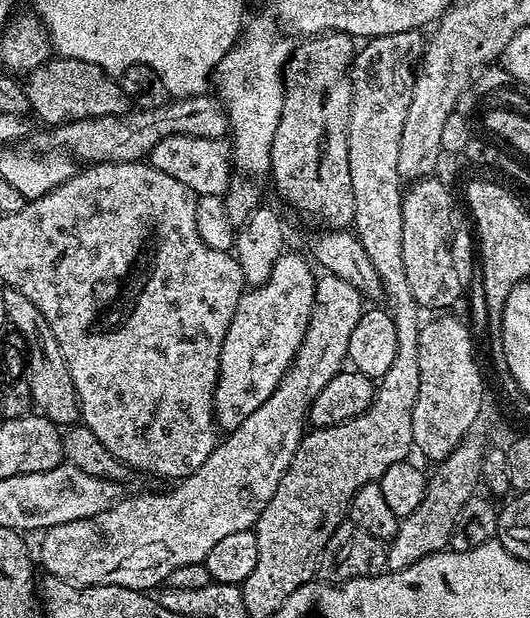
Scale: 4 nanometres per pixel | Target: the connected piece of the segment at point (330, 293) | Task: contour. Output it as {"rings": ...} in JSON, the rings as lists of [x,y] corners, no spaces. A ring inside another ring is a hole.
{"rings":[[[319,274],[314,284],[312,317],[308,321],[304,341],[296,357],[290,362],[290,368],[284,373],[280,385],[276,385],[272,397],[268,397],[268,401],[264,401],[264,405],[260,405],[260,409],[256,409],[256,413],[252,413],[252,417],[248,417],[244,425],[229,432],[215,447],[208,461],[204,461],[204,465],[196,469],[196,473],[171,486],[174,487],[171,491],[166,491],[163,495],[138,495],[135,499],[123,497],[116,505],[104,509],[104,513],[46,528],[41,536],[45,574],[84,587],[116,585],[133,591],[149,592],[165,584],[172,569],[180,569],[180,565],[205,563],[209,551],[222,538],[231,533],[251,530],[268,501],[272,501],[272,493],[276,493],[276,485],[280,477],[284,477],[300,445],[308,427],[312,401],[316,401],[320,389],[324,389],[324,385],[328,385],[328,381],[332,381],[332,377],[336,377],[347,366],[348,341],[363,310],[363,295],[352,285],[348,285],[348,281],[342,281],[335,275]]]}

